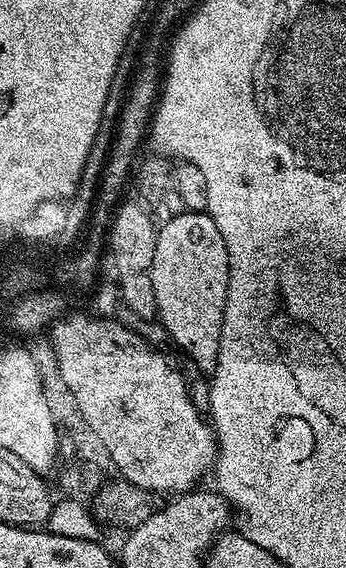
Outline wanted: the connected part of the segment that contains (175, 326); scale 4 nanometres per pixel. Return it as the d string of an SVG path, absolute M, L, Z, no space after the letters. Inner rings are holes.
M182 212L178 216L171 216L166 220L166 225L158 228L158 237L156 238L156 258L152 258L152 290L156 290L156 306L158 307L157 319L166 328L166 335L182 352L190 355L190 360L205 374L213 373L216 366L216 358L220 350L220 330L224 322L224 306L228 298L228 274L230 267L228 266L228 250L224 244L224 238L220 234L220 230L216 226L216 222L206 212Z

